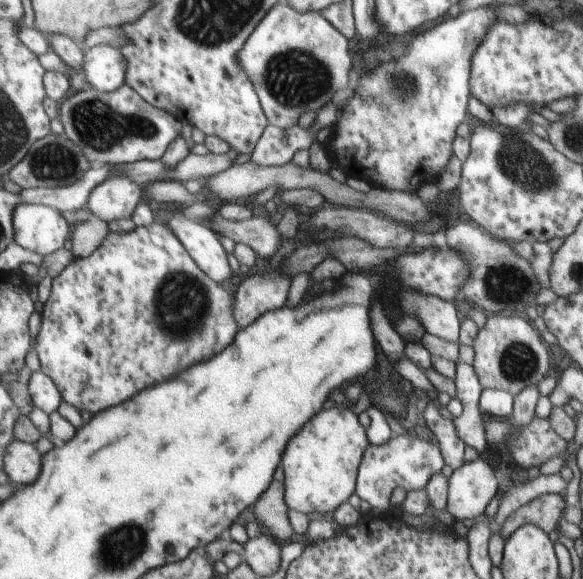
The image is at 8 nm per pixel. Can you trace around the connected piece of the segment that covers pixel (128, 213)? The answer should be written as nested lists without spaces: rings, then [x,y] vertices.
[[[109,176],[89,196],[87,210],[109,224],[131,218],[136,206],[144,201],[144,188],[125,176]]]

